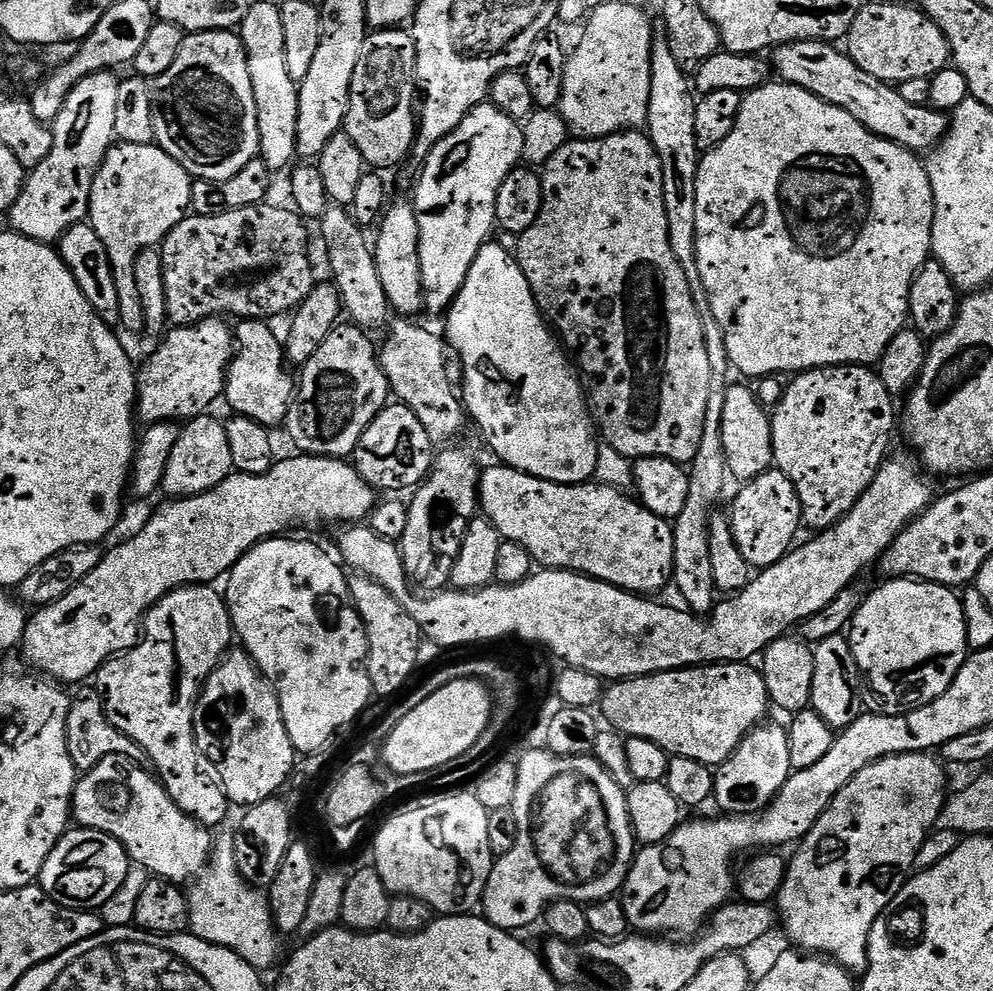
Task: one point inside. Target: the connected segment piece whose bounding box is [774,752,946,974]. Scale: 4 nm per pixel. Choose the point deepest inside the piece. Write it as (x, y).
(850, 865)

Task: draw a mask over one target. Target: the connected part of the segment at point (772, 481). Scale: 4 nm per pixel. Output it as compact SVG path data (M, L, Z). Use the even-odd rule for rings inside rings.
M779 470L764 472L758 478L747 481L741 488L744 489L737 494L736 501L732 504L732 512L730 511L732 533L736 536L742 558L746 558L746 562L753 569L763 570L777 564L797 543L796 531L802 528L800 499L794 490L794 482L790 482L790 478L786 478L786 474Z

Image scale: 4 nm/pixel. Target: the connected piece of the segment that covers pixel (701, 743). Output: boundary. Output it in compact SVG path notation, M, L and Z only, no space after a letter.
M751 663L742 664L706 664L698 668L680 668L676 672L659 672L653 676L635 676L632 680L618 680L611 685L612 688L603 693L602 709L604 708L604 716L609 720L611 727L615 731L623 734L625 737L637 736L638 738L646 738L650 742L654 742L658 746L662 746L662 750L667 752L669 757L681 756L682 758L694 758L698 762L709 766L719 766L732 757L734 750L738 750L738 746L742 743L750 733L761 724L765 723L764 716L770 709L770 701L767 692L766 682L764 681L764 673L759 667L753 666Z

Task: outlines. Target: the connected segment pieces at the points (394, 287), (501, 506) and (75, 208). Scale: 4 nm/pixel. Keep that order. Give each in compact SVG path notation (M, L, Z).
M404 200L391 203L385 211L378 227L375 229L374 255L378 266L378 279L382 281L382 290L386 290L388 307L397 317L416 318L419 312L425 311L424 307L424 287L422 286L422 266L420 265L420 255L418 254L418 218L416 217L416 205Z
M507 466L485 467L480 473L479 511L483 519L491 522L499 531L501 541L518 542L526 546L533 561L548 570L578 572L625 588L637 594L660 594L672 580L674 566L674 534L672 524L656 516L649 508L637 502L619 488L599 482L583 484L559 484L542 478L534 478Z
M115 71L95 72L70 90L58 118L51 121L54 146L50 146L46 162L27 173L18 202L6 213L7 227L11 231L51 245L59 242L66 230L87 221L92 183L116 140L114 114L120 81Z

